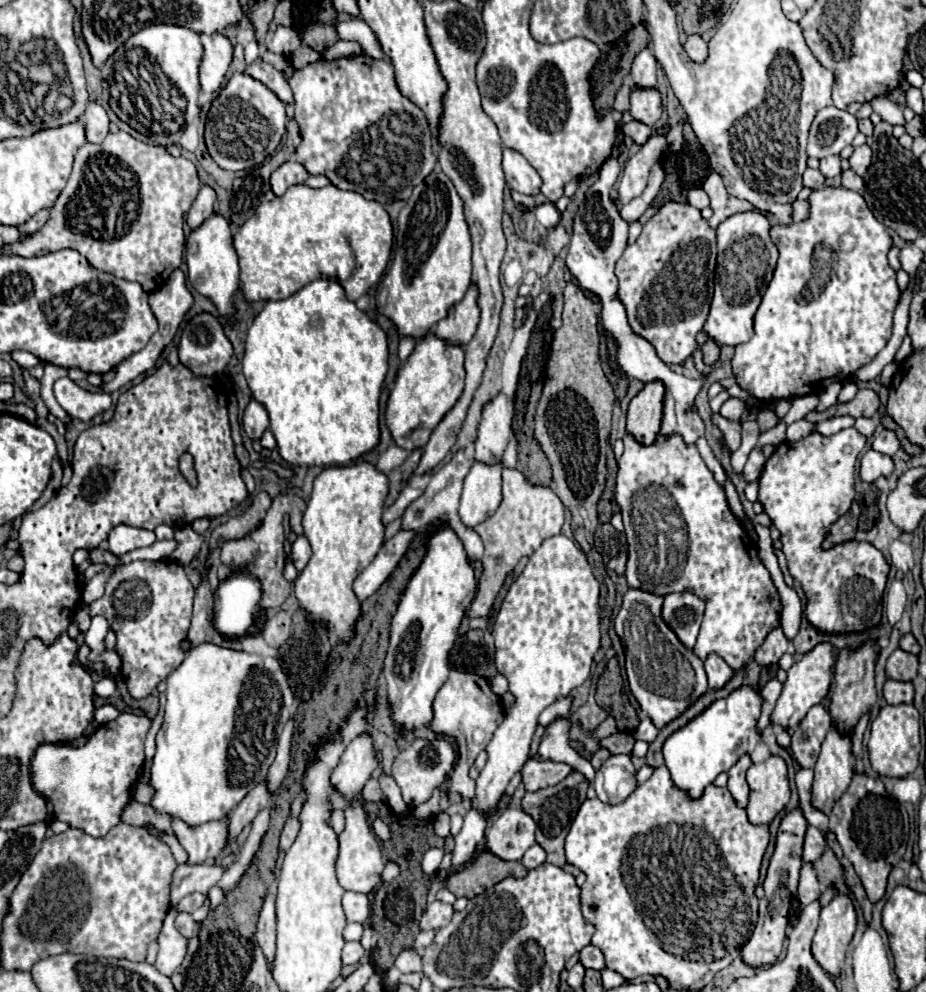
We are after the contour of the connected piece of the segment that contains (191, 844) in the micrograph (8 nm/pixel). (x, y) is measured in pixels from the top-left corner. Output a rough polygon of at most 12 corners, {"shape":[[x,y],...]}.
{"shape":[[228,816],[188,828],[172,820],[188,864],[218,858],[228,842]]}

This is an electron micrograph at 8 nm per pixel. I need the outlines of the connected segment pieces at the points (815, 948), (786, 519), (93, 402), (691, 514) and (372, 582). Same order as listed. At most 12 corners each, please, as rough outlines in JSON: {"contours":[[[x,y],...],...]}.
{"contours":[[[838,894],[820,912],[816,962],[838,976],[856,910]],[[862,434],[782,444],[758,500],[822,632],[882,614],[868,542],[822,550],[854,502]],[[68,376],[54,396],[72,418],[90,422],[112,406],[110,394],[82,390]],[[624,436],[626,580],[708,598],[694,654],[780,624],[756,544],[696,446]],[[398,530],[354,582],[360,600],[396,570],[416,532]]]}

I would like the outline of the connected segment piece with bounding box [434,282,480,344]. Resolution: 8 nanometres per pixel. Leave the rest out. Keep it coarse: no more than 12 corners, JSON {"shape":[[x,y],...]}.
{"shape":[[478,288],[434,326],[438,338],[468,344],[480,322]]}

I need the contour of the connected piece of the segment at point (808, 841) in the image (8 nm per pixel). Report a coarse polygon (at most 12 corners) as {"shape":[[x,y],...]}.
{"shape":[[808,826],[804,862],[816,862],[826,848],[824,834]]}

